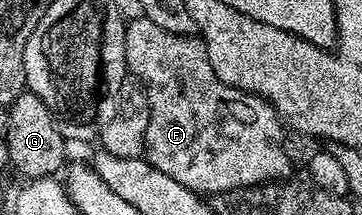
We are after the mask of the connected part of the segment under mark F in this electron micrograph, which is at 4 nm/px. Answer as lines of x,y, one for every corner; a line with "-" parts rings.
142,17
130,20
124,26
123,32
125,33
125,61
128,72
132,76
136,75
143,82
144,89
147,90
145,102
149,105
149,125
145,129
145,141
143,142
147,162
152,163
157,169
161,169
161,173
173,177
173,181
185,185
203,197
211,197
207,195
223,197
229,191
238,191
240,187
260,187
262,183
278,183
292,174
291,159
287,156
286,149
283,148
285,127
279,116
275,114
274,107
260,95
252,95
245,91
239,91
235,87
229,87
226,83
220,83
217,73
213,73
213,65
209,61
207,46
204,45
202,38
195,35
174,35
161,29
161,25
153,25
153,21

